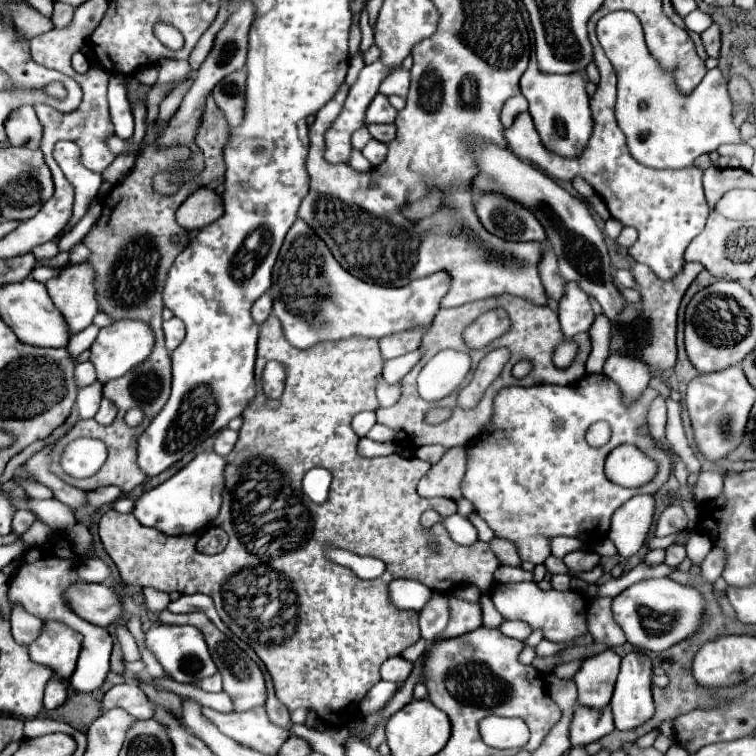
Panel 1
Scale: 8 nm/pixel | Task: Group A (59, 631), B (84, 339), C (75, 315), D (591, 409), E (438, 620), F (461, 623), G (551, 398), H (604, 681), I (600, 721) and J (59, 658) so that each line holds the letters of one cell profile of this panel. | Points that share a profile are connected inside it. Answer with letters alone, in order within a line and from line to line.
A J
B
C
D G
E
F
H
I

